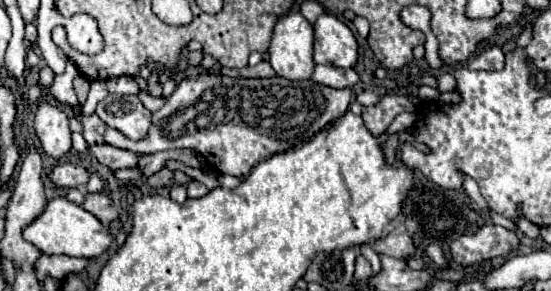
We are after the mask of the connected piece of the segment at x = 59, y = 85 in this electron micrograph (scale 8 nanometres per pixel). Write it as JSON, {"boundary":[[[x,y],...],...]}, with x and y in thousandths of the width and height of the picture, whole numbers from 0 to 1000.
{"boundary":[[[123,206],[116,258],[113,258],[113,265],[103,265],[102,258],[98,285],[94,285],[91,299],[73,292],[73,299],[54,299],[54,306],[51,306],[51,361],[65,354],[69,333],[78,326],[96,330],[113,354],[138,361],[138,354],[142,354],[142,333],[138,333],[138,320],[134,320],[134,306],[131,306],[131,271],[142,258],[143,247],[138,244],[138,230]]]}

